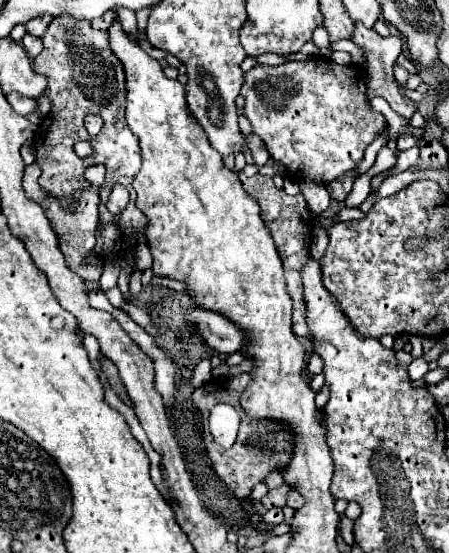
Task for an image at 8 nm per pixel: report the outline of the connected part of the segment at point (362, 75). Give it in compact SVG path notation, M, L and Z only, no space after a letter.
M313 57L313 59L307 59L307 61L287 61L287 63L275 65L275 67L257 63L251 71L245 73L245 85L241 87L241 95L245 97L245 115L247 115L247 119L249 119L251 125L253 125L253 133L259 135L259 137L265 141L265 145L267 145L271 157L273 157L275 161L283 163L283 165L287 167L287 173L289 173L291 179L295 179L295 181L309 179L309 181L315 181L315 183L327 185L327 183L335 181L337 177L345 175L347 171L351 171L351 169L355 167L357 161L363 159L365 149L379 137L379 133L381 133L381 131L385 129L385 125L387 125L385 117L369 107L369 101L367 101L367 71L365 71L361 65L355 65L355 63L353 63L353 65L337 65L337 63L335 63L333 59L329 59L329 57Z

